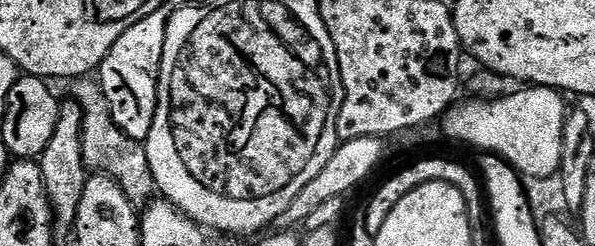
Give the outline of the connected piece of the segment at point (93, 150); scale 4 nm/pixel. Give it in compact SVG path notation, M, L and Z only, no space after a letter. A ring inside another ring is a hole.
M83 76L77 79L73 86L73 101L77 102L82 110L82 155L87 171L106 174L112 180L116 180L116 184L124 188L131 202L149 203L155 197L156 187L145 145L132 140L114 123L108 100L104 96L101 85L93 77Z

